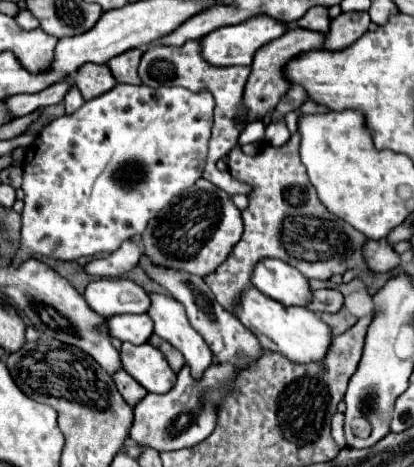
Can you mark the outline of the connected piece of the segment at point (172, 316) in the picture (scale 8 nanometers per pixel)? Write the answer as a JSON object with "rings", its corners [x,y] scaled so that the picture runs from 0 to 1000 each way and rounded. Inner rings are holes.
{"rings":[[[391,627],[357,632],[367,645],[357,675],[372,687],[372,713],[415,734],[444,760],[454,786],[464,790],[464,807],[483,812],[493,790],[512,777],[512,752],[483,713],[454,692],[444,653]]]}

